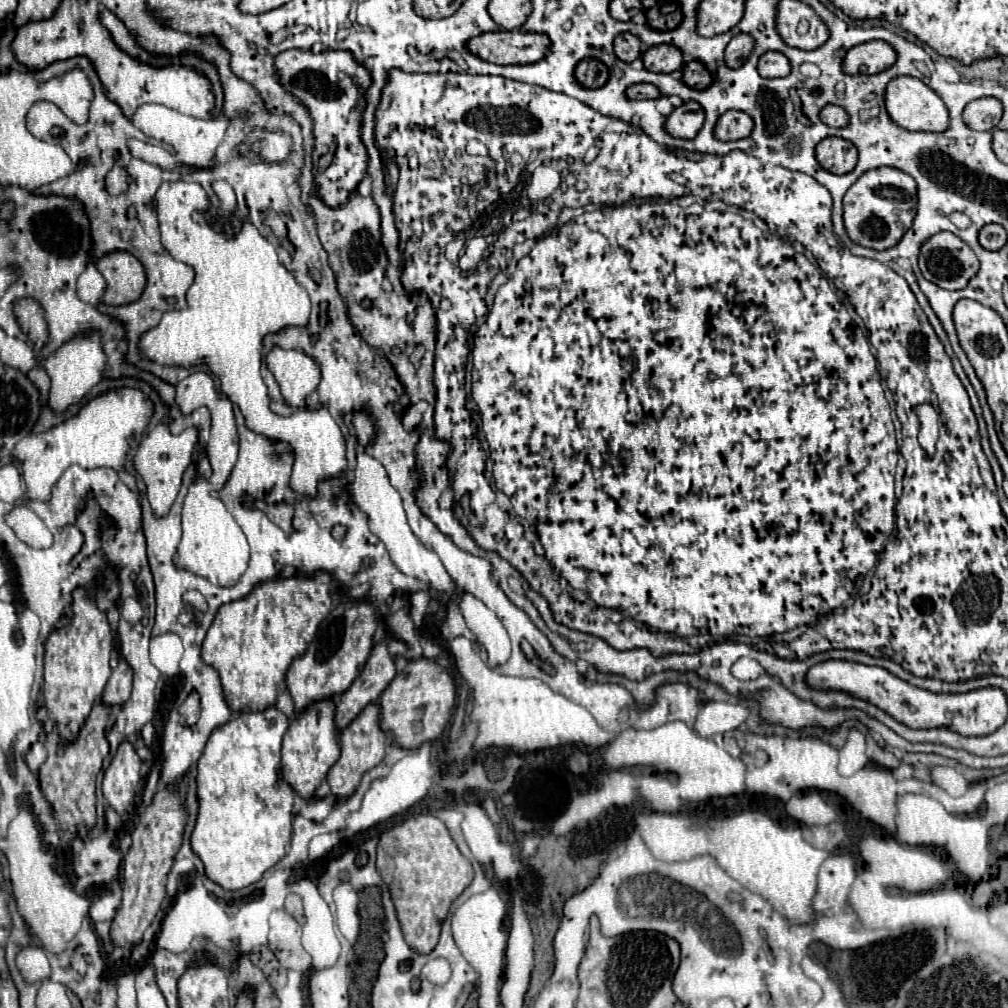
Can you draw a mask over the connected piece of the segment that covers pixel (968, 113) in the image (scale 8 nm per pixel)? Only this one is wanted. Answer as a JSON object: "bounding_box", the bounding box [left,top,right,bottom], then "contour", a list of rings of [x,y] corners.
{"bounding_box":[963,98,1003,130],"contour":[[[977,98],[963,110],[963,122],[971,130],[995,130],[1003,116],[1003,106],[997,98]]]}

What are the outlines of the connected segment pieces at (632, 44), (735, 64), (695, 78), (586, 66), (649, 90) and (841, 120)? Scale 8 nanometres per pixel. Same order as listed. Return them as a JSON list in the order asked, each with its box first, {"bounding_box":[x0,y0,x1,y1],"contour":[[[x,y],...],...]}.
[{"bounding_box":[613,32,641,62],"contour":[[[625,32],[625,34],[619,34],[615,40],[613,40],[613,52],[619,60],[623,62],[633,62],[641,56],[641,40],[637,36],[633,36],[631,32]]]},{"bounding_box":[725,34,753,68],"contour":[[[735,34],[725,48],[725,64],[729,68],[741,68],[753,50],[753,38],[749,34]]]},{"bounding_box":[681,62,711,90],"contour":[[[687,62],[683,66],[681,82],[685,82],[689,88],[703,90],[703,88],[707,88],[711,84],[711,74],[701,62]]]},{"bounding_box":[575,58,609,88],"contour":[[[585,58],[577,64],[575,78],[585,88],[601,88],[609,78],[609,70],[603,62],[599,62],[595,58]]]},{"bounding_box":[625,84,659,100],"contour":[[[633,84],[625,90],[625,96],[629,100],[645,100],[645,98],[657,98],[659,92],[653,84]]]},{"bounding_box":[819,104,849,128],"contour":[[[827,104],[827,106],[819,112],[819,116],[821,116],[821,122],[825,122],[827,126],[833,126],[833,128],[843,128],[843,126],[847,126],[847,122],[849,122],[847,112],[845,112],[841,106],[835,106],[835,104]]]}]

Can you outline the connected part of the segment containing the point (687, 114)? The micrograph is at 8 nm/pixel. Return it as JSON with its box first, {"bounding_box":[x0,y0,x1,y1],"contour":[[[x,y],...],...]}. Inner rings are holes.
{"bounding_box":[665,100,705,138],"contour":[[[689,100],[689,102],[683,102],[667,116],[665,130],[673,138],[693,138],[701,130],[703,122],[705,122],[705,112],[701,104]]]}

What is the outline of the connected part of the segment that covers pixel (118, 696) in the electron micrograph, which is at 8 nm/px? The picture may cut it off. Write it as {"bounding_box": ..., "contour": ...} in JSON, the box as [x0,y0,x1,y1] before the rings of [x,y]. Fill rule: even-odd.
{"bounding_box":[101,660,133,708],"contour":[[[121,660],[119,666],[113,670],[107,686],[105,686],[105,692],[103,692],[103,696],[101,696],[103,704],[105,704],[105,706],[117,706],[117,708],[121,708],[121,706],[129,700],[131,680],[133,680],[131,668],[127,666],[125,660]]]}

